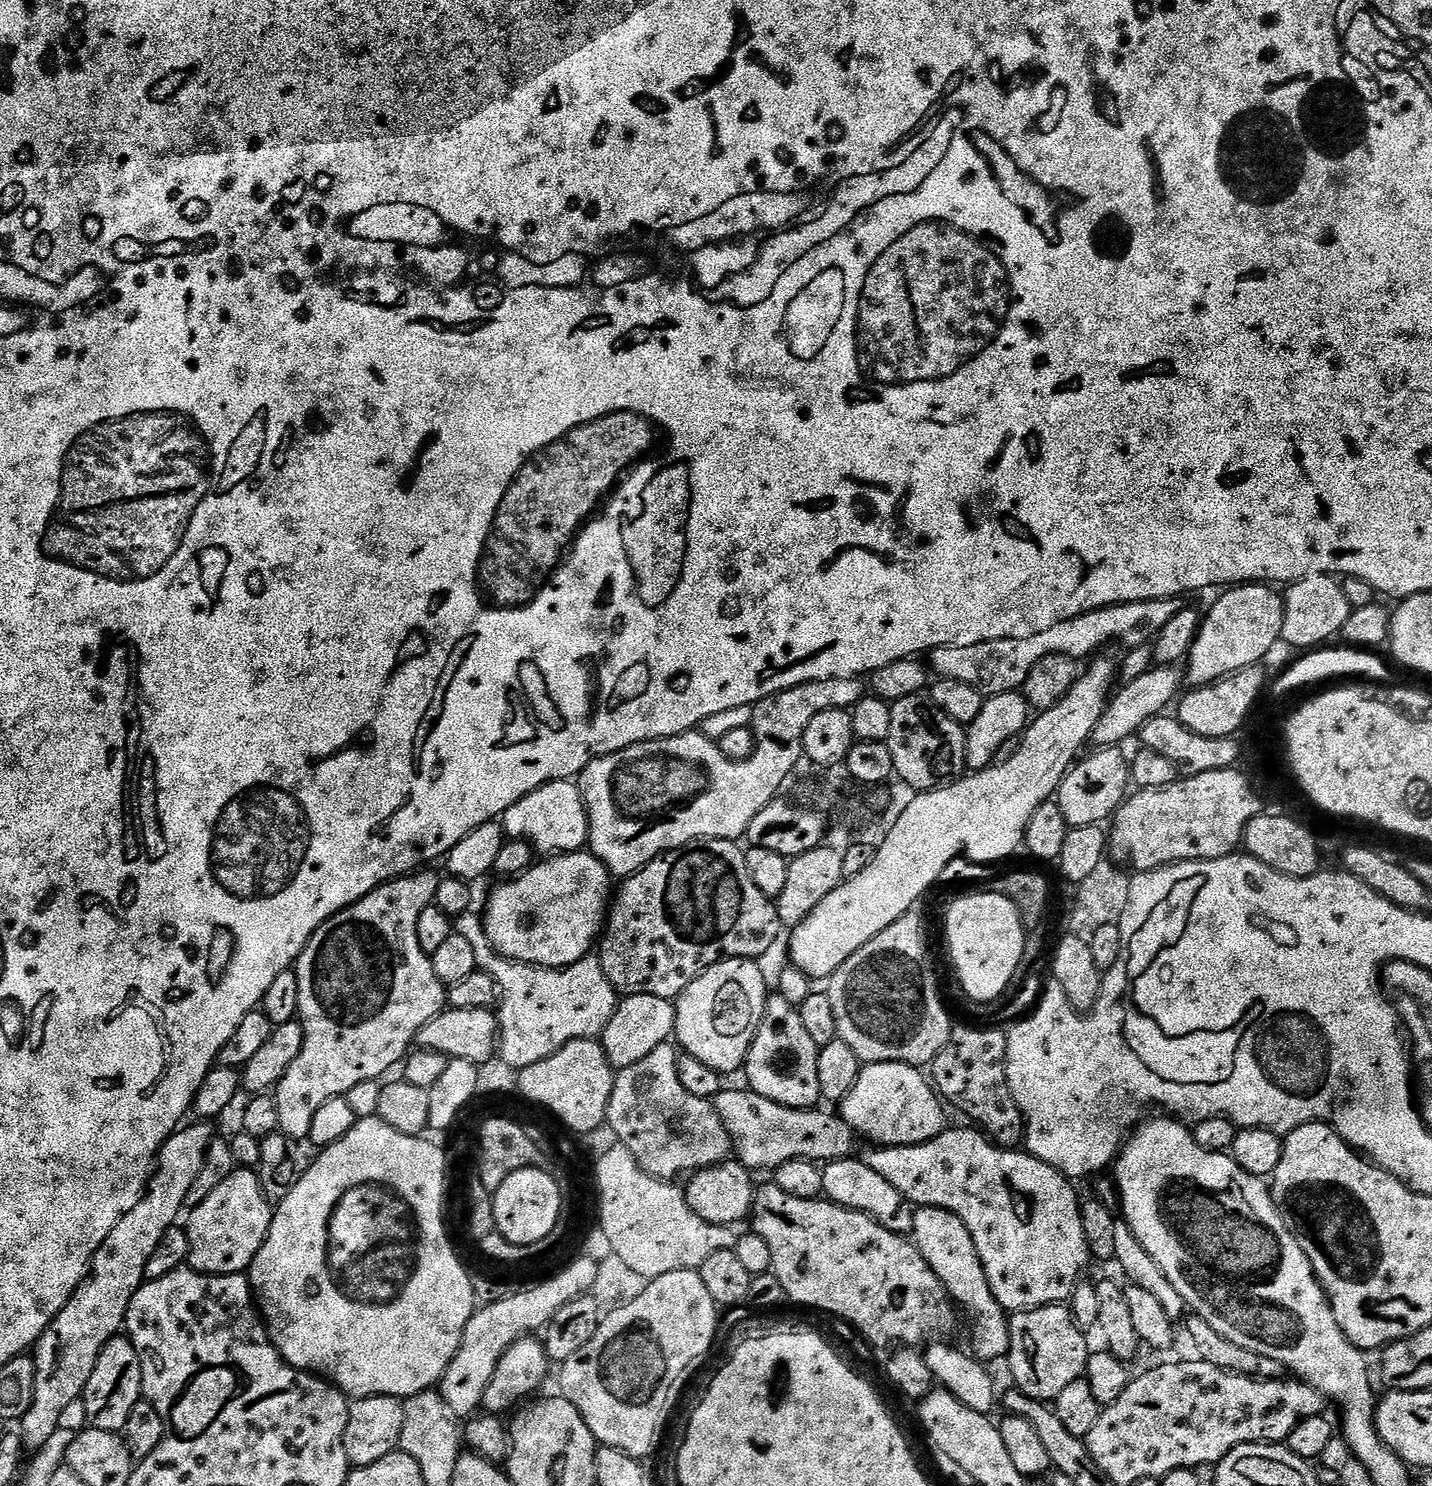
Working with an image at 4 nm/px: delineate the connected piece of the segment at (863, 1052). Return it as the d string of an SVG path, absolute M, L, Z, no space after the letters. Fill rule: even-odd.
M920 910L902 914L898 922L886 926L882 934L870 938L862 950L850 954L842 966L826 984L830 1003L834 1006L834 1022L838 1022L837 1037L864 1064L898 1062L913 1066L928 1066L935 1056L946 1046L952 1036L954 1021L944 1009L944 1000L940 997L940 980L936 977L936 964L932 961L932 952L928 949L928 932L924 929L924 916Z

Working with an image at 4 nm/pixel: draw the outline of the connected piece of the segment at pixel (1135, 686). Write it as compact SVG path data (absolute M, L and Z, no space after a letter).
M1161 664L1154 666L1146 674L1141 674L1135 682L1120 684L1109 699L1106 710L1102 710L1098 726L1094 726L1091 743L1096 748L1119 748L1127 745L1127 740L1139 734L1142 726L1150 722L1150 718L1165 715L1177 703L1182 692L1180 683L1183 685L1185 680L1185 673L1179 667Z

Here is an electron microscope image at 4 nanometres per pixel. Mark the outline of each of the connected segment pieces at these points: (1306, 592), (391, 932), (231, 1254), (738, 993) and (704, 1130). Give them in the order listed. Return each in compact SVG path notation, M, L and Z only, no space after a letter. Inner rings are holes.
M1307 576L1297 580L1287 585L1283 597L1282 640L1285 645L1293 644L1299 650L1315 650L1327 645L1331 636L1339 637L1353 609L1346 602L1343 583L1334 576Z
M417 870L409 875L400 876L396 880L388 880L382 886L378 886L370 894L366 894L358 902L354 902L348 908L344 908L338 914L334 914L306 942L302 954L296 959L294 971L298 978L298 1019L304 1031L304 1041L302 1042L302 1054L290 1062L290 1070L281 1078L275 1086L274 1095L278 1106L278 1122L280 1131L285 1136L303 1141L310 1130L310 1122L314 1122L314 1110L318 1110L330 1098L335 1096L347 1096L353 1086L358 1086L358 1082L367 1080L380 1080L387 1077L392 1067L399 1065L401 1061L409 1055L410 1049L417 1043L422 1026L430 1022L446 1007L446 985L440 981L438 974L434 974L431 956L427 956L418 946L418 914L426 910L426 906L433 903L436 898L436 891L441 882L439 875L428 872L432 870Z
M237 1167L236 1171L206 1198L187 1213L186 1231L190 1238L187 1267L208 1276L234 1276L247 1273L258 1250L268 1237L274 1208L260 1185L259 1175L251 1168Z
M756 960L718 962L714 966L710 966L710 970L703 972L697 980L690 982L690 986L686 986L686 990L682 990L682 994L674 1001L676 1005L675 1043L687 1055L698 1058L698 1062L706 1062L706 1066L710 1066L715 1072L739 1073L743 1069L744 1061L748 1058L748 1051L764 1017L770 995L768 984L764 981L764 972L758 965Z
M667 1043L658 1046L658 1050L650 1050L650 1054L646 1054L646 1058L642 1058L642 1062L634 1062L634 1066L626 1066L625 1068L619 1069L615 1073L612 1081L612 1093L610 1094L610 1102L608 1103L608 1119L606 1121L607 1127L612 1127L612 1132L616 1135L615 1139L623 1144L625 1148L628 1148L630 1154L634 1154L634 1158L640 1163L640 1169L643 1172L648 1172L651 1176L657 1176L659 1180L667 1180L669 1182L675 1181L677 1179L675 1176L684 1178L693 1172L701 1172L704 1168L713 1168L716 1164L723 1164L734 1152L732 1139L726 1130L726 1126L722 1126L722 1118L718 1118L715 1103L711 1100L694 1098L694 1094L689 1094L682 1087L682 1082L678 1079L677 1055L677 1049L671 1043Z

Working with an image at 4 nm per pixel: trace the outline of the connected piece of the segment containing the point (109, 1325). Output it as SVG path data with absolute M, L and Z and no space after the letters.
M195 1122L187 1128L181 1127L172 1133L172 1137L160 1148L160 1154L154 1161L154 1171L149 1179L143 1198L110 1230L106 1242L94 1254L92 1267L88 1270L88 1276L78 1286L76 1293L66 1302L66 1306L50 1322L50 1326L40 1336L34 1345L34 1359L36 1362L36 1378L34 1380L34 1402L30 1410L26 1410L23 1420L19 1421L18 1431L24 1438L25 1449L39 1450L51 1445L52 1435L57 1435L58 1418L66 1411L70 1402L81 1399L86 1390L86 1382L90 1382L90 1374L94 1374L94 1366L98 1366L98 1354L115 1336L121 1335L124 1328L124 1320L128 1317L128 1307L134 1298L136 1291L144 1283L146 1274L146 1262L158 1250L158 1242L166 1230L170 1230L177 1223L176 1220L185 1211L184 1203L186 1194L190 1194L190 1186L198 1179L198 1174L204 1165L204 1159L208 1153L208 1147L212 1145L214 1133L213 1125L208 1122Z

